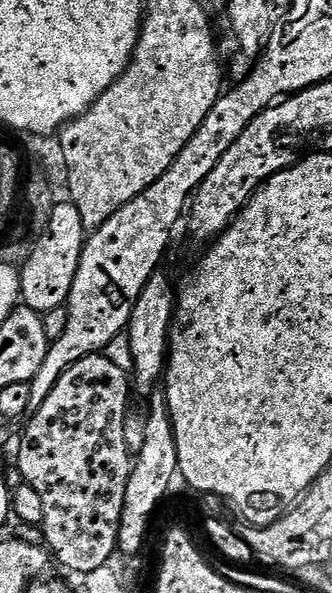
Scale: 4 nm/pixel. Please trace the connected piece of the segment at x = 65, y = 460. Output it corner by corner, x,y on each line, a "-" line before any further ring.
95,353
86,356
84,359
74,363
54,384
53,390
46,397
46,402
41,406
36,406
34,413
27,419
28,427
24,430
24,439
20,442
20,455
16,458
16,466
20,469
23,481
30,488
34,488
38,492
38,496
42,496
42,504
44,505
44,524
42,533
44,533
43,541
46,543
47,549
51,551
56,558
68,570
73,570
79,576
85,576
95,569
109,565
113,560
112,553
117,553
120,544
120,521
122,520
122,510
126,504
126,486
132,475
132,463
134,461
133,451
128,451
128,394
130,396
130,378
124,370
116,362
111,362
108,358
103,358
103,353

